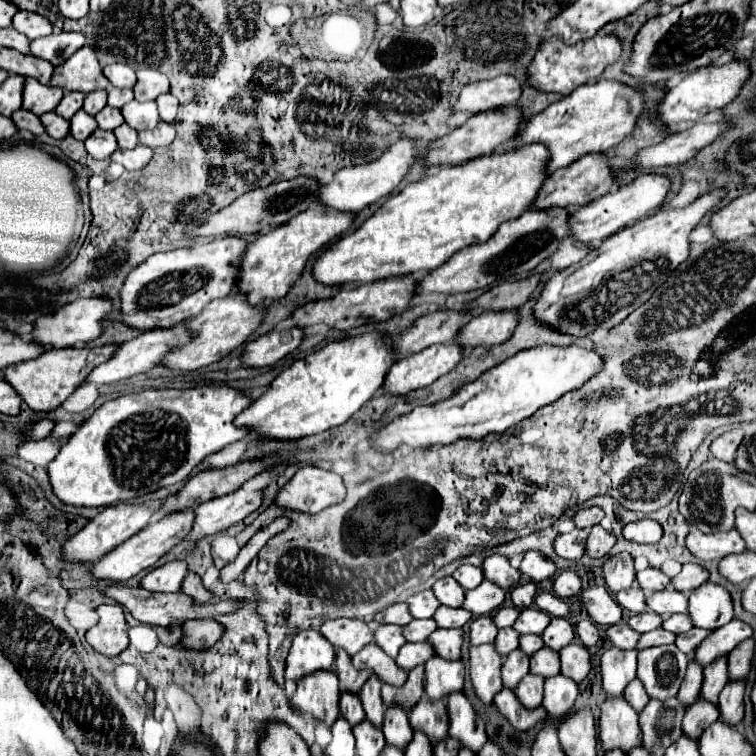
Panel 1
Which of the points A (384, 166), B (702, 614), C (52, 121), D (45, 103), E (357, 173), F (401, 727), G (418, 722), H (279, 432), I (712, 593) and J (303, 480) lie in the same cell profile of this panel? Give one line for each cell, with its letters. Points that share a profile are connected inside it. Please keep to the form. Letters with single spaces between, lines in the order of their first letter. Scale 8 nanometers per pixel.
A E
B I
C
D
F
G
H
J

